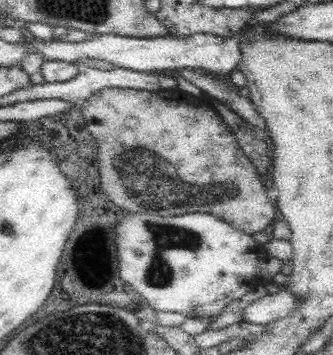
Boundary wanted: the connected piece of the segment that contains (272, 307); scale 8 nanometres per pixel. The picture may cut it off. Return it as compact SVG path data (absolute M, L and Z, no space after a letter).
M279 290L276 294L267 294L249 304L243 312L243 323L267 325L277 319L284 319L297 307L297 298L289 291Z

